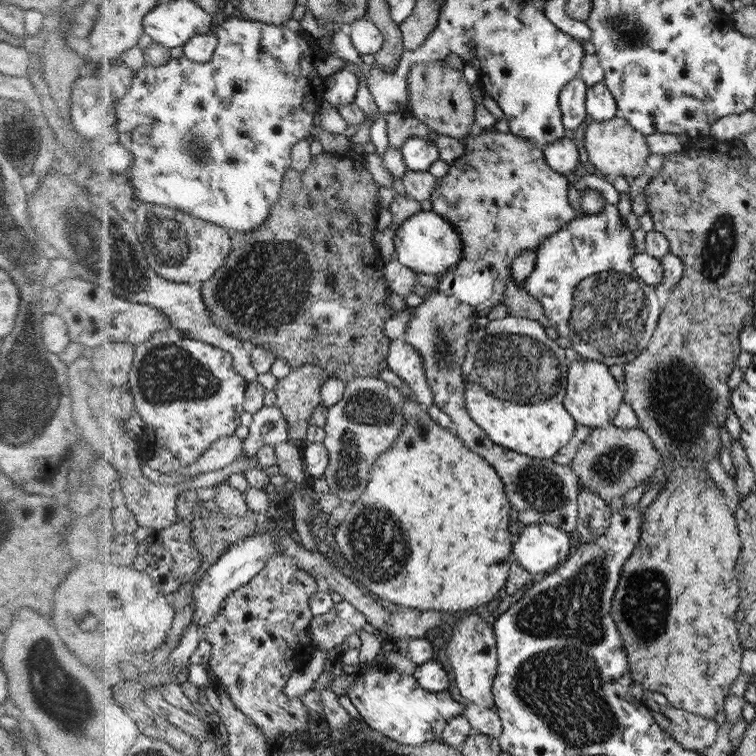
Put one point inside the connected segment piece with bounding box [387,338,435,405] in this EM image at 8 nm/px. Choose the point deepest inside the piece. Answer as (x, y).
(403, 359)

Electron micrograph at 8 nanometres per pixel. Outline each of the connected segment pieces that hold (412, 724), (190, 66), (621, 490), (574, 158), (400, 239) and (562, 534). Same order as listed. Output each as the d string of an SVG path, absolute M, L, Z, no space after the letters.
M394 669L394 676L382 676L382 672L384 670L376 670L376 676L356 675L355 685L346 690L347 696L358 709L361 723L401 744L419 746L441 738L447 721L462 714L466 708L456 702L450 692L434 693L424 689L411 674Z
M240 16L229 20L219 20L214 33L219 36L219 45L210 62L202 64L184 54L182 57L172 58L168 64L162 66L142 64L142 70L123 75L105 88L111 92L115 104L117 116L115 128L120 132L122 144L129 147L133 156L136 156L136 162L133 160L133 164L125 174L134 184L138 202L170 206L192 217L196 216L222 226L231 233L255 232L269 222L274 206L281 200L288 169L292 166L292 148L298 142L304 141L304 138L312 138L310 130L317 123L316 118L326 100L325 93L327 92L327 79L322 78L318 73L316 62L318 62L318 54L326 54L326 50L321 43L321 38L312 36L310 33L294 32L286 25L278 26Z
M608 425L608 428L595 428L584 440L582 446L569 464L576 467L576 475L580 476L580 487L598 494L610 504L614 498L623 498L624 494L640 485L646 479L654 477L656 465L661 459L660 451L640 427L620 428Z
M570 135L542 147L542 150L545 153L547 164L556 172L566 175L569 172L576 172L580 166L578 149Z
M420 211L400 224L394 238L396 259L416 274L442 277L463 259L463 238L454 224L439 213Z
M525 525L515 544L516 561L532 574L550 573L570 554L570 535L555 525Z

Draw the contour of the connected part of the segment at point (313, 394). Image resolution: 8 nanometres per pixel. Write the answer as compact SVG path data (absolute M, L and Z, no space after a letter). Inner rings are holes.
M309 364L296 367L290 376L279 379L275 405L282 409L290 424L292 441L307 440L311 420L322 404L322 389L328 380L327 369Z

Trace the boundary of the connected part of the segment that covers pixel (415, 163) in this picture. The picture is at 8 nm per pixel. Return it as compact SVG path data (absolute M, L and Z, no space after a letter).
M412 137L402 144L400 150L404 155L406 167L413 171L428 171L440 158L440 151L434 141Z

